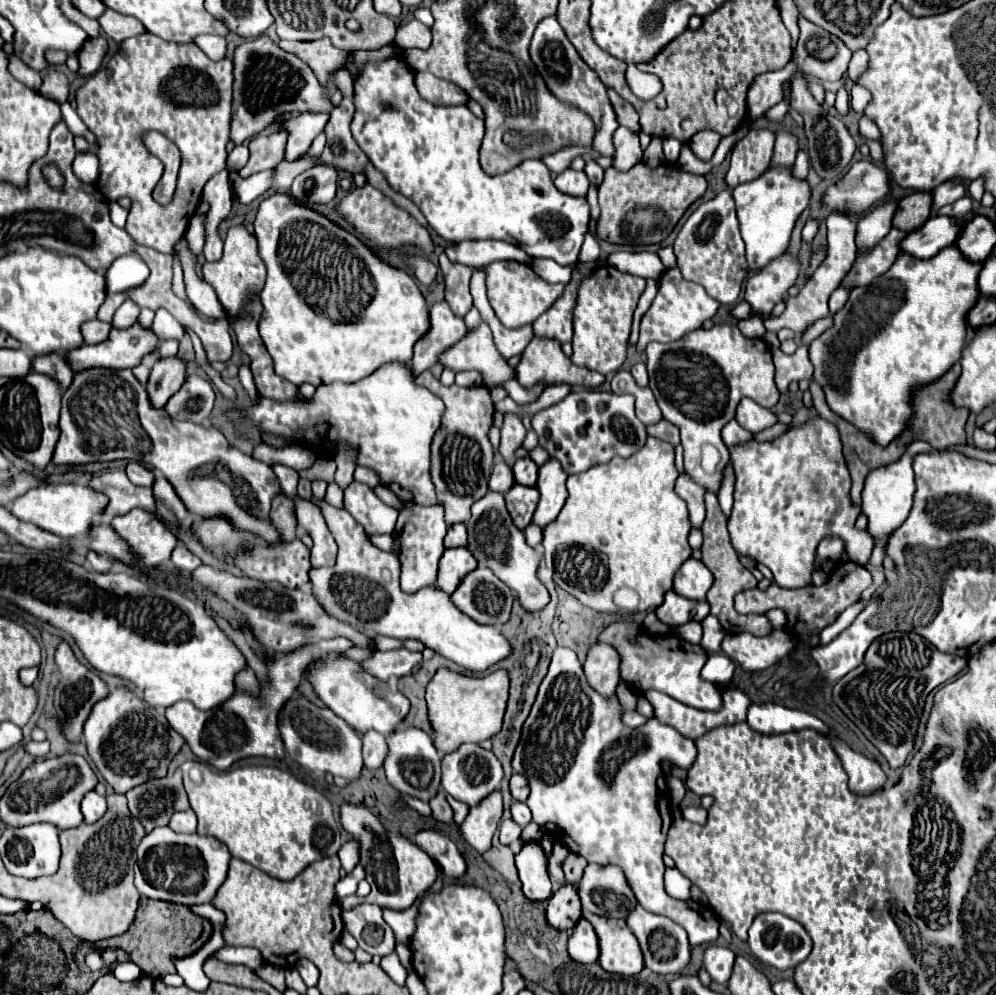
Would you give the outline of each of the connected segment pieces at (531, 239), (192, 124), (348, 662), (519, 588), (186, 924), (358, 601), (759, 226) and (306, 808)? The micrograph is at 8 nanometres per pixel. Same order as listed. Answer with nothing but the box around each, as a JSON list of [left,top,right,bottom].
[[350,52,590,266],[76,32,232,262],[302,652,410,736],[466,490,550,614],[130,898,204,978],[298,478,514,672],[732,168,810,272],[180,762,342,880]]

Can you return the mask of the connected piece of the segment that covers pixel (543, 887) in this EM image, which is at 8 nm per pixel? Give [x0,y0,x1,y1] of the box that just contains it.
[516,844,552,902]

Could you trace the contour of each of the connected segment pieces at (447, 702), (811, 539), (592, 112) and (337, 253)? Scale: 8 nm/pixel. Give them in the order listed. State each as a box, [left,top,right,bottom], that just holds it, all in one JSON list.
[[428,668,508,754],[728,416,874,589],[530,16,618,156],[254,192,428,386]]

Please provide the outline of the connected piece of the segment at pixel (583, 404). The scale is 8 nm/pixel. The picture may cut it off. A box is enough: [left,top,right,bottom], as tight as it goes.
[532,390,648,474]

